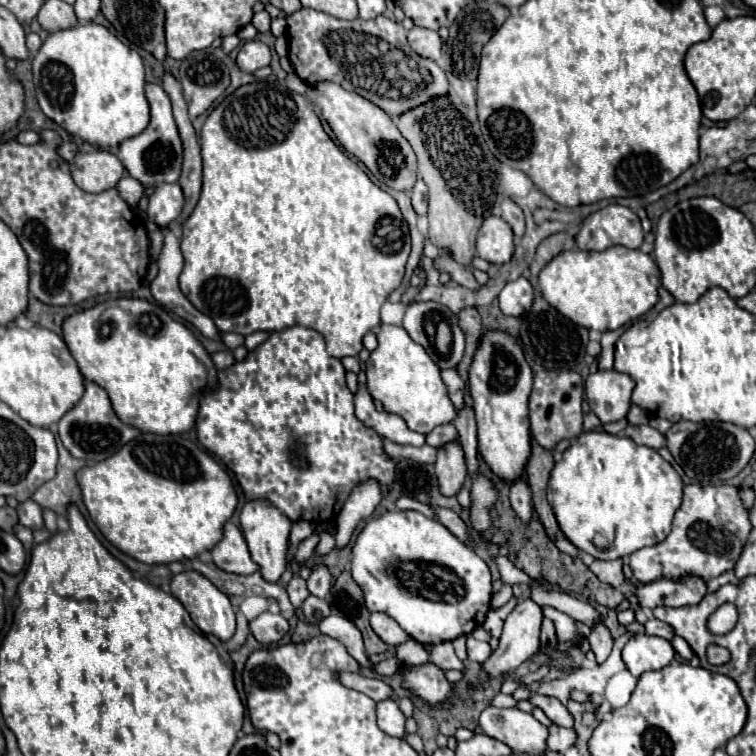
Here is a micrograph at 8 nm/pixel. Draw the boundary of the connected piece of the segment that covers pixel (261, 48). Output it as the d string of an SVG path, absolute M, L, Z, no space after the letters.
M249 40L239 48L237 64L243 72L253 74L255 70L269 66L269 62L271 62L271 50L267 48L267 44L263 44L259 40Z

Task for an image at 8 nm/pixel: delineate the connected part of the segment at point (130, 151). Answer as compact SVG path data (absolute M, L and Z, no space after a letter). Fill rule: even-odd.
M147 84L145 96L151 106L151 122L149 126L135 138L129 138L119 144L115 150L115 156L121 160L121 164L127 168L127 172L139 180L143 186L157 186L163 182L177 182L181 174L181 160L183 160L183 148L181 138L171 114L171 100L163 86L159 84Z

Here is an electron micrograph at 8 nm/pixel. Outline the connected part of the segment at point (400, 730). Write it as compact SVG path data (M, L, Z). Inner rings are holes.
M391 698L377 702L377 724L389 736L403 738L405 734L405 716Z

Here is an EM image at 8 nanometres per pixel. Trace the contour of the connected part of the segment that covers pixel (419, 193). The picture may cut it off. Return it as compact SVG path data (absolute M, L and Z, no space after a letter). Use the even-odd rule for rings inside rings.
M419 178L411 190L411 200L413 200L413 208L417 214L425 214L427 212L427 184Z

